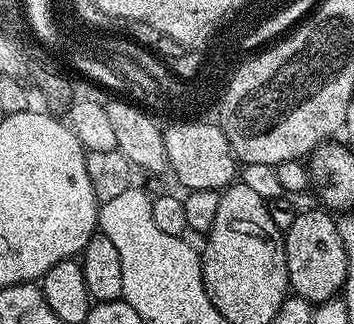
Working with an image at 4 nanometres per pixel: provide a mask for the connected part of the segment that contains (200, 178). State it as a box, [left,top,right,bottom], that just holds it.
[164,121,238,191]

